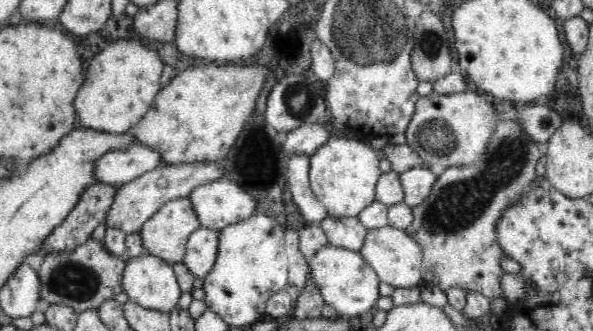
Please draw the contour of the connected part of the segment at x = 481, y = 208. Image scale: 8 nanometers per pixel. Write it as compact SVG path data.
M501 119L482 156L471 165L446 167L436 178L431 191L422 202L412 207L412 222L404 230L420 245L422 257L422 280L436 285L443 292L449 286L467 291L478 291L489 300L501 295L500 277L505 274L500 259L507 256L496 241L496 221L504 207L516 195L523 194L535 178L535 166L543 161L544 146L533 142L516 119Z

